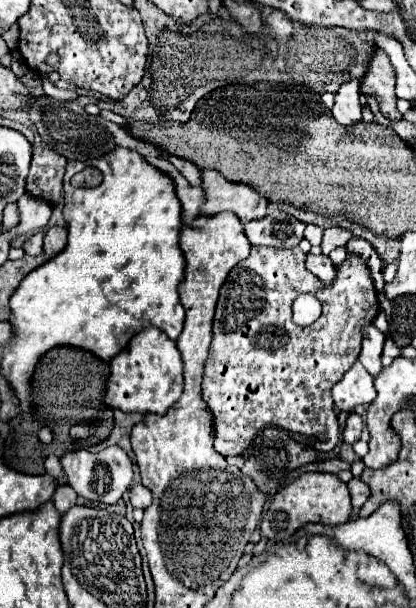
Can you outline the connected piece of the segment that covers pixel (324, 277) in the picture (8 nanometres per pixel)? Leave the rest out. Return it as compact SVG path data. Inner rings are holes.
M308 253L306 267L308 267L324 285L330 285L330 283L334 281L334 277L336 277L334 265L332 265L330 257L326 257L326 255L312 255L312 253Z

